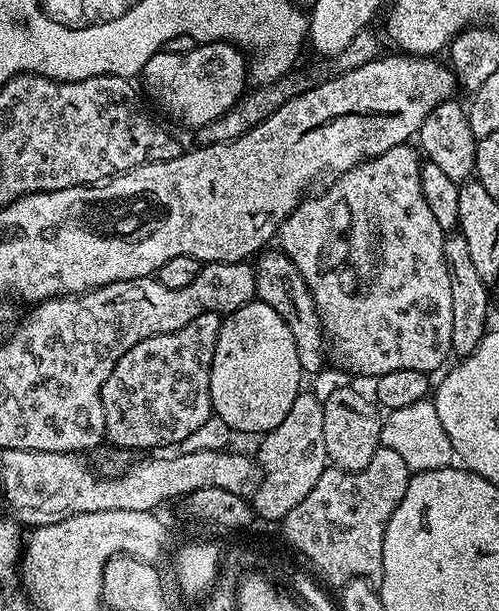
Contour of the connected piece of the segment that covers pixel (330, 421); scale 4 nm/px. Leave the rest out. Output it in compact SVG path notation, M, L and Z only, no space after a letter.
M334 389L322 401L324 447L329 464L349 473L368 467L372 455L380 448L383 414L367 394L366 397L354 389Z

